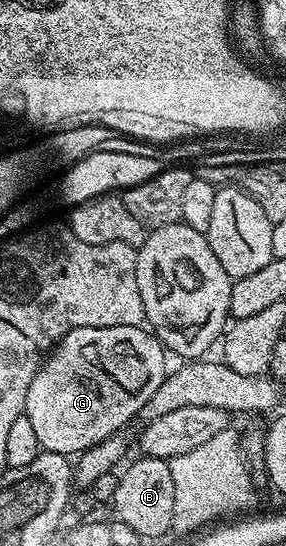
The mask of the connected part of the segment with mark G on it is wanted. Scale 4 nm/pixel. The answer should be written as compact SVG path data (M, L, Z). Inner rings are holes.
M110 326L109 328L73 328L44 357L33 376L27 393L25 411L40 447L49 454L78 456L101 444L109 436L120 433L129 422L134 423L141 408L169 373L168 351L162 342L143 326Z

